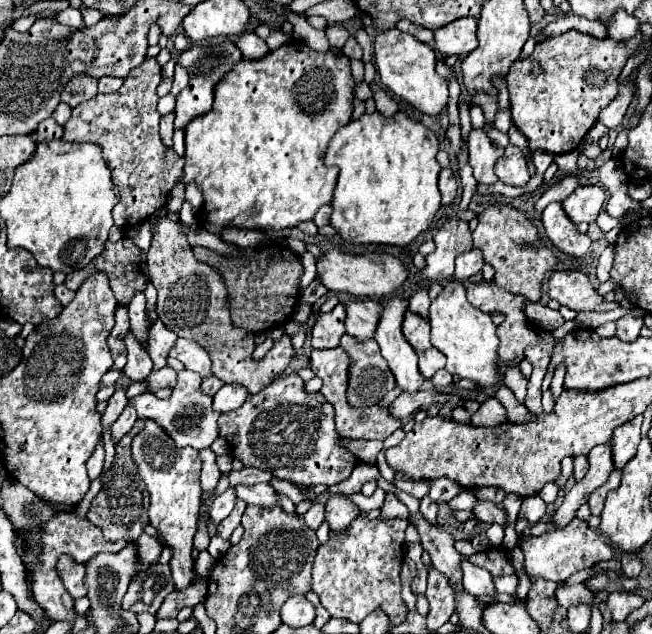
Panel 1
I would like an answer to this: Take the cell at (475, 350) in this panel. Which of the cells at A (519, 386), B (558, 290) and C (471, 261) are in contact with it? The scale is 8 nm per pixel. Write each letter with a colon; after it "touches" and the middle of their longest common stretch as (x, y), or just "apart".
A: touches (501, 374)
B: apart
C: touches (459, 281)

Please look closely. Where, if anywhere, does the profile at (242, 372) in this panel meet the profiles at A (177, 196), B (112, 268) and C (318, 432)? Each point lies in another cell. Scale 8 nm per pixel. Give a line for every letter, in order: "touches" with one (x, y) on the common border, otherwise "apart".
A: touches (167, 212)
B: touches (147, 266)
C: touches (265, 386)

